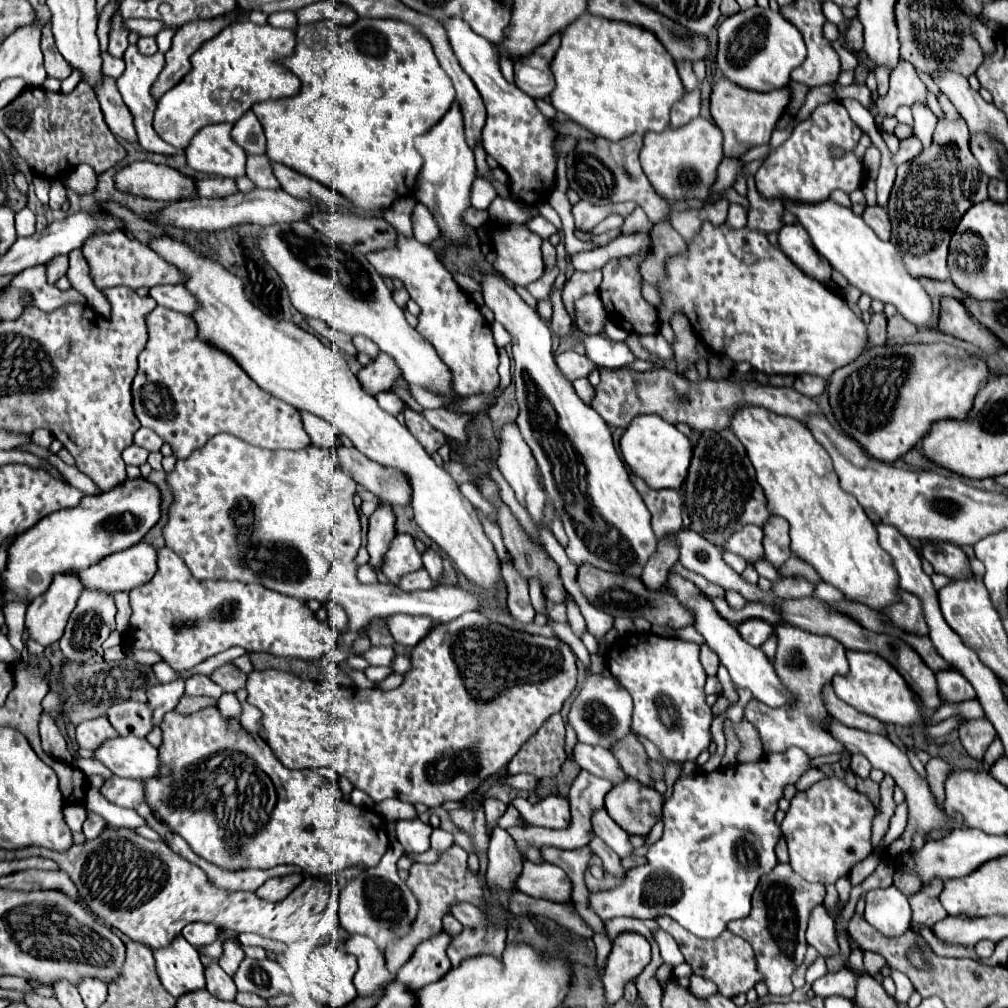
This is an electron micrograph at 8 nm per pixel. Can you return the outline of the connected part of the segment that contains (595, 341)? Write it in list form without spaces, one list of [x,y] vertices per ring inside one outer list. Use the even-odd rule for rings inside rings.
[[[572,326],[572,334],[578,336],[584,346],[586,346],[586,356],[596,364],[596,366],[606,366],[606,368],[626,368],[630,366],[636,356],[632,356],[632,350],[628,348],[626,342],[612,342],[606,336],[586,336],[582,334],[576,326]]]

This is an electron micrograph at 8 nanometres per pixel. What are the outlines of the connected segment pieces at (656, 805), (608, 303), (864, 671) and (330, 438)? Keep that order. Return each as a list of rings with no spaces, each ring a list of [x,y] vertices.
[[[628,778],[606,794],[604,808],[628,834],[648,834],[660,816],[662,796]]]
[[[644,250],[640,254],[628,256],[628,258],[614,258],[608,260],[608,264],[602,268],[602,284],[600,284],[600,300],[608,312],[608,316],[618,316],[620,318],[610,318],[616,326],[624,328],[626,332],[634,334],[656,334],[660,328],[658,320],[658,310],[648,304],[642,296],[642,276],[640,276],[640,264],[644,258],[650,254],[650,250]]]
[[[848,650],[848,662],[850,672],[848,676],[834,676],[832,686],[840,700],[854,706],[858,712],[874,716],[882,720],[884,724],[900,724],[900,726],[914,726],[922,724],[922,704],[916,700],[916,694],[904,684],[904,678],[888,660],[882,656],[876,656],[874,652],[852,652]]]
[[[302,412],[302,420],[304,420],[304,428],[306,428],[308,436],[312,438],[314,446],[332,450],[342,444],[340,430],[332,428],[332,424],[328,424],[326,420],[320,420],[320,416],[314,416],[310,412]]]

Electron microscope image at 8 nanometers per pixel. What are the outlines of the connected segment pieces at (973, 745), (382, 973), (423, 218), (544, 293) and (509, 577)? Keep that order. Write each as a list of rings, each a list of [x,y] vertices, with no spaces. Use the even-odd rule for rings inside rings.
[[[986,718],[968,720],[966,726],[958,728],[958,732],[960,732],[960,740],[962,740],[966,752],[976,760],[984,758],[984,752],[996,738],[996,730],[992,728],[992,724]]]
[[[352,934],[346,940],[344,950],[358,958],[358,972],[354,976],[354,986],[360,996],[370,996],[378,990],[382,982],[392,980],[392,974],[384,966],[382,950],[376,948],[376,942],[368,940],[368,936]]]
[[[420,202],[414,208],[412,224],[414,224],[414,238],[418,242],[422,242],[422,244],[432,244],[440,236],[440,230],[438,230],[430,210],[424,204],[420,204]]]
[[[554,266],[550,270],[546,270],[542,278],[529,284],[527,290],[536,300],[544,300],[548,298],[551,287],[559,274],[558,266]]]
[[[512,558],[502,562],[502,576],[508,584],[508,608],[512,612],[512,616],[520,622],[530,622],[534,620],[534,608],[530,604],[530,596],[528,596],[528,580],[524,576],[520,576],[520,572],[516,570]]]

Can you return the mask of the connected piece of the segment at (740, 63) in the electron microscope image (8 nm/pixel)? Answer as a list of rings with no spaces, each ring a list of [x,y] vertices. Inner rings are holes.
[[[754,6],[728,16],[718,26],[716,64],[722,76],[740,88],[754,92],[780,90],[790,82],[790,72],[798,68],[804,58],[806,46],[798,28],[784,20],[780,12],[772,12],[770,8],[762,10],[760,6]]]

